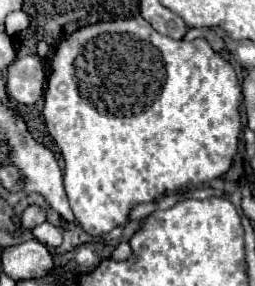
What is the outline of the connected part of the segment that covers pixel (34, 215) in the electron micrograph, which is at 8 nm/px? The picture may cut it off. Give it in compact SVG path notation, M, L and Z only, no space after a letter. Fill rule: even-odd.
M29 204L23 212L21 212L21 228L25 228L25 230L33 230L35 226L39 226L39 224L43 224L45 222L45 212L43 212L43 208L41 206L37 206L37 204Z

